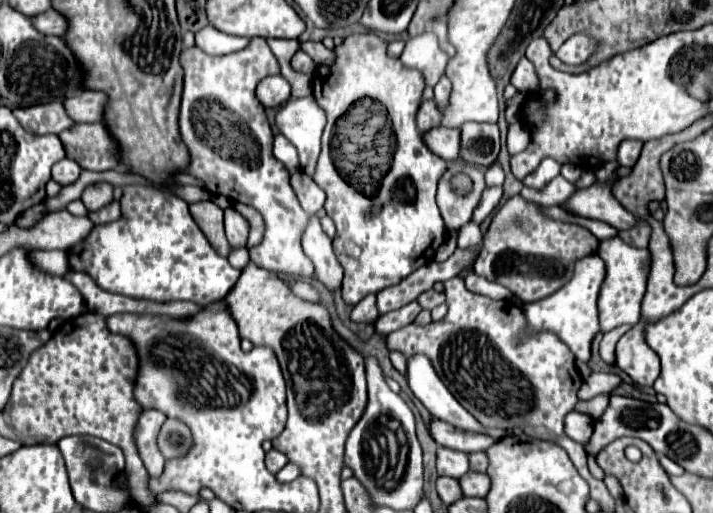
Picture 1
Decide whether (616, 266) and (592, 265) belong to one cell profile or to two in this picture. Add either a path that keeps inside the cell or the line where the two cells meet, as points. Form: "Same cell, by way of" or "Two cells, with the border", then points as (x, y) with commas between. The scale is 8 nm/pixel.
Two cells, with the border (597, 253), (606, 266), (605, 281), (598, 295), (598, 319), (601, 332)

